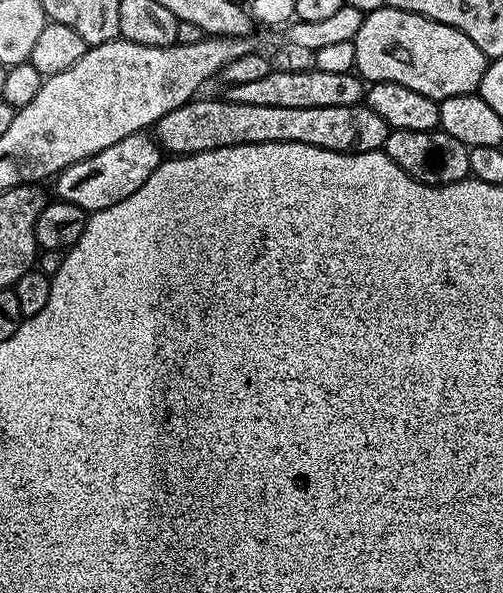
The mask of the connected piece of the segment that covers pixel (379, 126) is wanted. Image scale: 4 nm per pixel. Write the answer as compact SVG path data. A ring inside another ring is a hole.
M191 99L180 108L167 112L155 123L153 134L160 149L173 156L184 154L200 154L212 151L213 148L237 147L247 143L305 143L313 144L313 148L325 148L342 154L360 154L382 150L389 133L389 127L377 112L373 112L366 104L346 106L345 108L286 108L280 106L256 106L252 104L231 103L227 99L201 100Z

